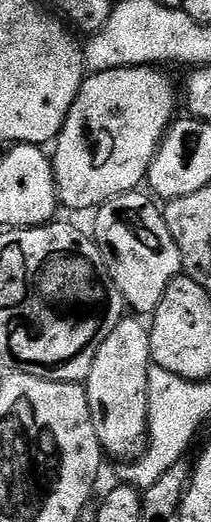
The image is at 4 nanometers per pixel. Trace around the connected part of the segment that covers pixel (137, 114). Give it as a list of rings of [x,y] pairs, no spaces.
[[[155,65],[145,67],[122,67],[121,69],[109,69],[108,71],[97,71],[88,74],[84,78],[81,89],[77,93],[77,97],[73,101],[73,105],[69,109],[69,113],[65,117],[65,125],[59,130],[59,138],[54,140],[53,148],[55,147],[55,155],[53,151],[53,166],[55,168],[55,189],[59,197],[59,202],[65,208],[68,207],[71,211],[87,211],[98,209],[103,204],[109,202],[113,197],[124,195],[130,191],[136,190],[147,178],[147,171],[151,167],[153,157],[157,153],[160,143],[163,142],[163,136],[167,134],[168,127],[171,126],[176,118],[175,112],[175,95],[177,99],[177,83],[174,83],[169,76],[166,75],[166,70],[160,69]]]

